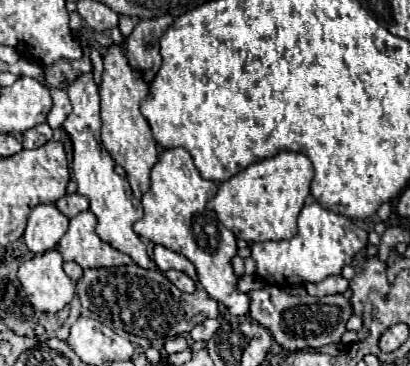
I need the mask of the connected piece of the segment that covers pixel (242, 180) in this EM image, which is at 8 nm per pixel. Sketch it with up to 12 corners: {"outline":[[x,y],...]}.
{"outline":[[279,151],[207,203],[243,241],[297,233],[307,155]]}

